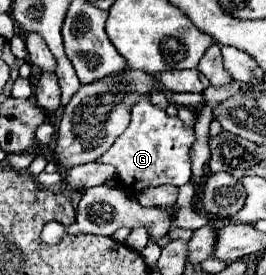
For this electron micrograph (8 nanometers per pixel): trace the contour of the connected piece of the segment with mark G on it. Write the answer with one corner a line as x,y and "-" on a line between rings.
139,97
139,101
131,107
131,125
97,161
113,165
117,169
115,175
119,183
131,193
139,193
147,187
159,187
165,183
181,187
191,179
189,149
193,141
193,131
187,129
179,117
167,115
167,111
153,105
149,97

